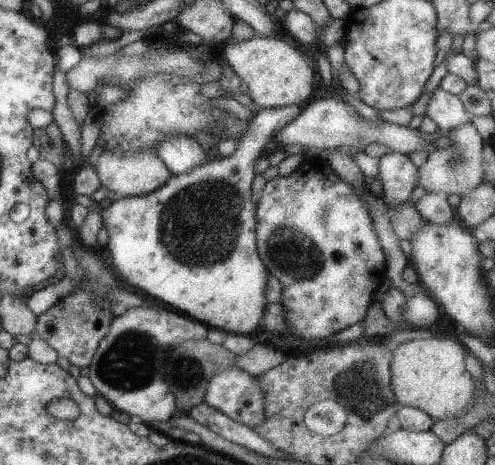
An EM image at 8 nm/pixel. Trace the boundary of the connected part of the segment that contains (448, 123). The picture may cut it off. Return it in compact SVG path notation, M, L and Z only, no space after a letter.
M435 88L425 106L427 115L439 130L447 132L451 128L457 128L459 124L469 122L472 116L465 112L464 104L461 104L458 95L449 94L441 88Z

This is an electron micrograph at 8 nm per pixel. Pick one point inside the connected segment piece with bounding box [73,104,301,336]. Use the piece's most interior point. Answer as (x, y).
(192, 244)

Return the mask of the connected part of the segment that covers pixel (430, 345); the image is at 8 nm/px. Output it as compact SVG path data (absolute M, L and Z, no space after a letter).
M431 337L399 344L390 362L390 380L398 406L422 410L434 421L465 414L473 400L474 382L464 365L466 349L456 339Z

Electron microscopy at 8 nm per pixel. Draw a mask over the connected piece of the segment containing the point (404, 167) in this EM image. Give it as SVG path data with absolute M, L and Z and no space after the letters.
M387 152L379 157L378 176L381 183L382 201L387 210L397 208L410 200L410 194L417 186L417 167L403 153Z

